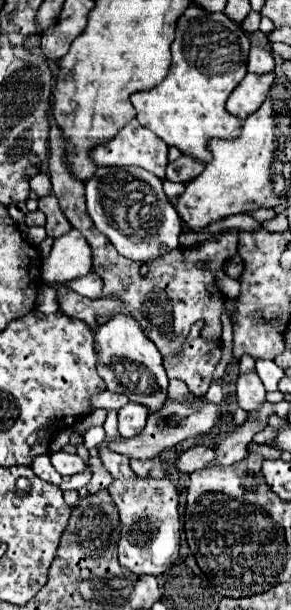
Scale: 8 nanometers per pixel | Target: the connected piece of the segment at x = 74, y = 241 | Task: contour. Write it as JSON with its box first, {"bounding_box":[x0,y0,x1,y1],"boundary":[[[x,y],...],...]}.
{"bounding_box":[41,229,91,285],"boundary":[[[71,229],[65,235],[55,239],[53,249],[43,263],[41,279],[45,285],[65,285],[91,271],[91,247],[87,239],[77,229]]]}

